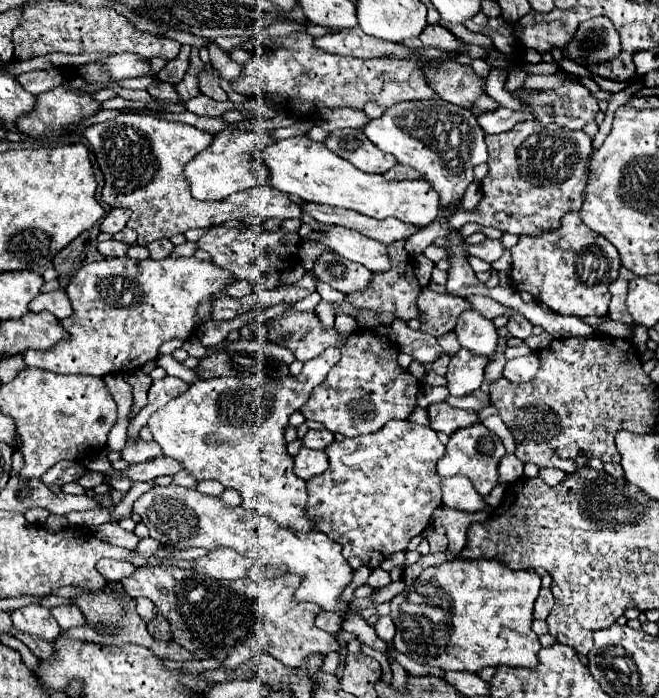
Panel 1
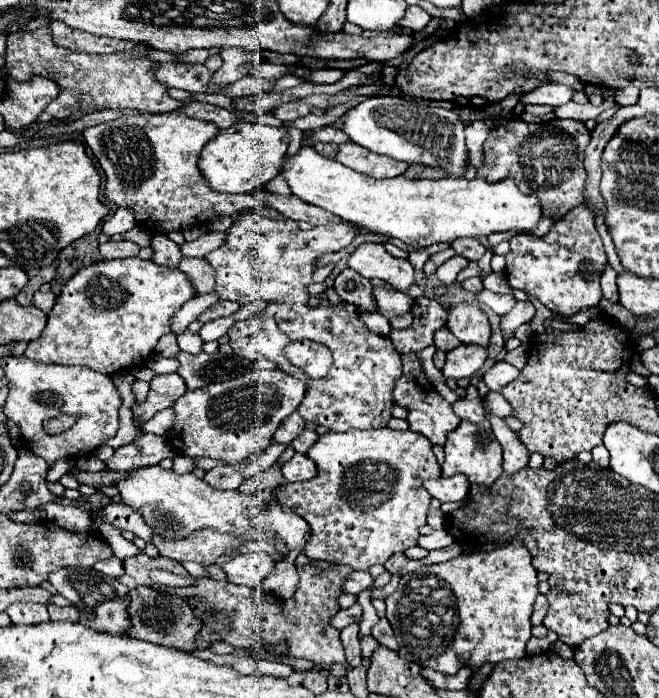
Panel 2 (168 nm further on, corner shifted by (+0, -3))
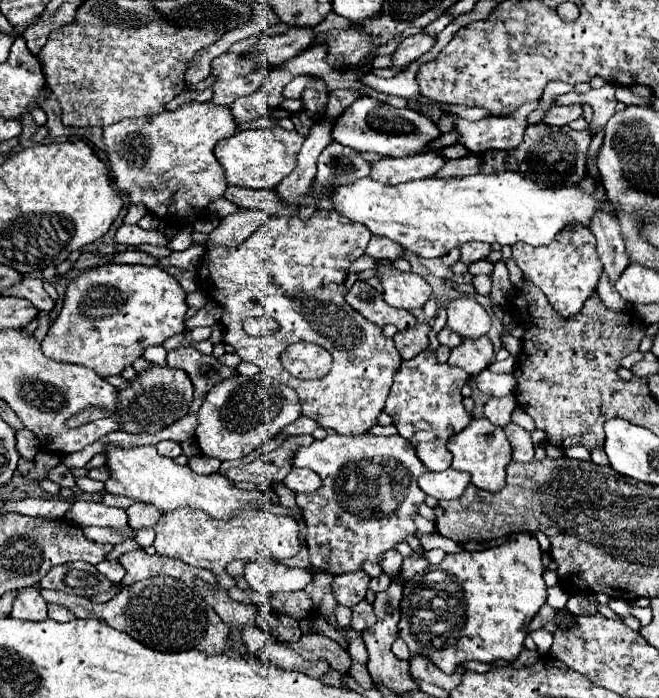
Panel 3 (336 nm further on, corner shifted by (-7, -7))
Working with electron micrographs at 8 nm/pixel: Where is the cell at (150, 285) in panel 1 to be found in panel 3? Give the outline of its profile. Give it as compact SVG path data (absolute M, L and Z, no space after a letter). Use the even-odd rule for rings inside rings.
M105 264L69 282L67 300L41 342L43 354L57 362L81 364L99 376L121 374L147 346L159 346L185 328L185 292L159 266Z

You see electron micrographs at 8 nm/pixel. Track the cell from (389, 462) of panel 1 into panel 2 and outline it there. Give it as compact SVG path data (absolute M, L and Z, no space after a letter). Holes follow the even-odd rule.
M352 430L352 432L328 432L306 452L318 466L318 474L308 482L282 484L278 498L282 508L298 512L308 524L314 536L306 544L306 556L312 560L326 560L332 564L346 564L354 570L370 570L374 564L384 564L392 554L406 552L416 546L420 526L426 524L432 496L424 488L424 480L440 478L440 464L432 452L432 444L426 436L412 430Z

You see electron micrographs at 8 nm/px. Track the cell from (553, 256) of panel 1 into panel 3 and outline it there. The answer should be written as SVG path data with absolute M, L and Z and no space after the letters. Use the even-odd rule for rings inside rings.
M573 228L573 232L561 232L553 244L541 248L517 242L513 244L513 260L521 268L523 276L541 288L549 304L565 318L577 314L583 308L583 302L595 292L597 280L603 272L603 264L595 250L595 236L589 228Z

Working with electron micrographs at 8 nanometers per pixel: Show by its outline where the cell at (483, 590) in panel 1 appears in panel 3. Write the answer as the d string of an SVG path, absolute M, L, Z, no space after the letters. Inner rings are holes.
M517 532L507 542L495 548L479 552L457 552L447 554L441 564L431 566L425 572L417 572L407 580L401 600L399 636L407 642L411 654L425 654L445 674L455 672L455 666L467 660L491 664L497 658L515 660L523 650L527 626L531 618L547 600L547 586L543 582L545 566L541 562L541 548L531 532Z

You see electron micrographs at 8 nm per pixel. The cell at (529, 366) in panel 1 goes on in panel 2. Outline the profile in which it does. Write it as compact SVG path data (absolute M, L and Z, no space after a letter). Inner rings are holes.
M496 362L492 368L488 368L488 370L484 372L484 382L486 382L486 386L488 386L490 390L498 392L498 390L504 388L506 384L514 382L518 376L520 376L520 370L514 368L512 364L508 364L508 362Z

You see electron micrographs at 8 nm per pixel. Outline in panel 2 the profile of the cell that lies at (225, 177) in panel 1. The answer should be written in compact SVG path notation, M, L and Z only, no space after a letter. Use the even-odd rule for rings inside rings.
M236 122L226 130L220 130L214 140L210 140L200 154L198 168L208 188L214 192L238 194L238 192L254 192L264 188L274 176L278 176L278 168L286 156L290 136L284 128L266 126L262 122Z

